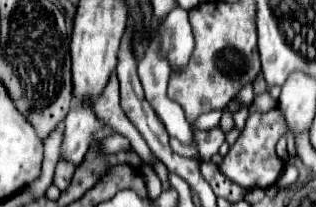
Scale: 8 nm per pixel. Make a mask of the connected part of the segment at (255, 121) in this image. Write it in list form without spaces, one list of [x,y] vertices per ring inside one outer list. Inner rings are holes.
[[[273,109],[267,113],[251,113],[239,139],[229,149],[229,153],[223,157],[219,171],[227,179],[231,179],[233,183],[237,183],[239,187],[243,187],[247,191],[271,187],[279,179],[279,175],[283,173],[283,167],[285,167],[285,161],[279,159],[279,155],[275,153],[275,145],[285,135],[285,131],[287,131],[287,123],[279,109]]]

